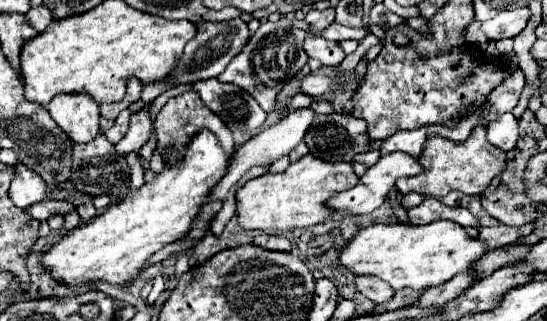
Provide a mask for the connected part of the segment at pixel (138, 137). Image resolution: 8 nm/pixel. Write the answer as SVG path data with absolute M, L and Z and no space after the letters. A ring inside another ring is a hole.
M141 110L137 114L131 116L129 122L129 130L127 134L115 144L115 152L119 156L127 156L131 152L139 152L141 146L149 140L151 136L151 118L149 118L149 110Z

